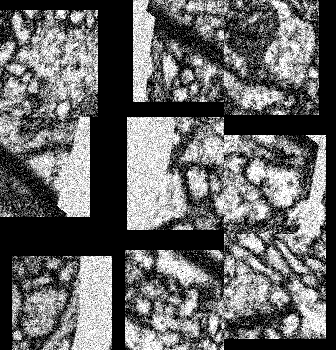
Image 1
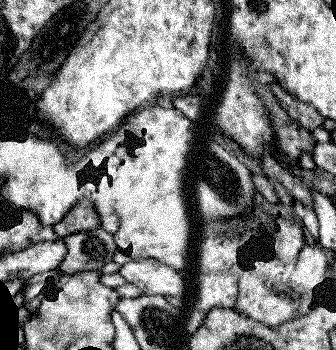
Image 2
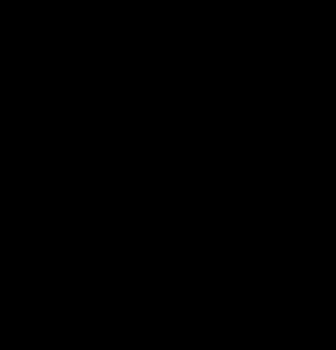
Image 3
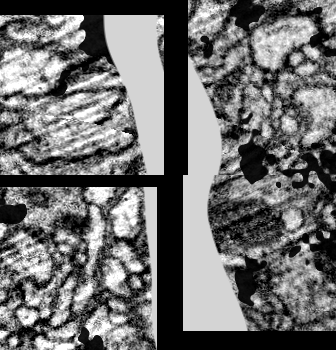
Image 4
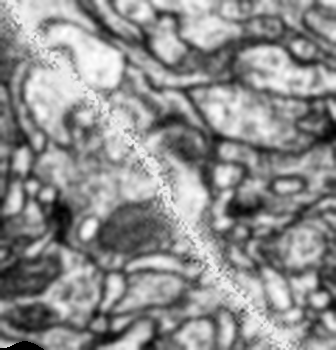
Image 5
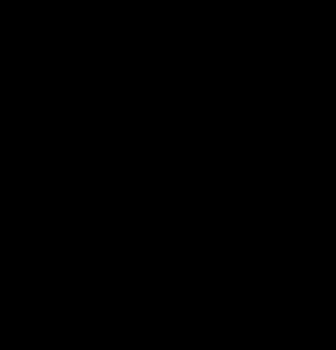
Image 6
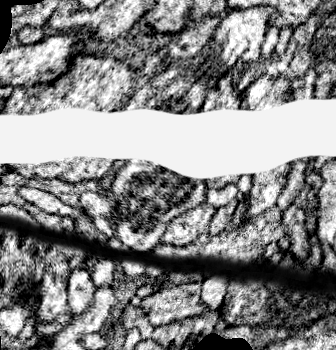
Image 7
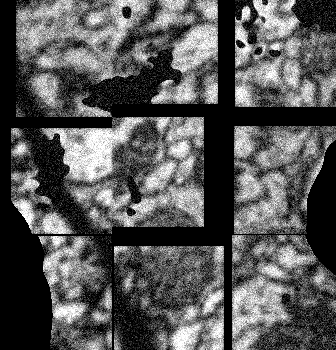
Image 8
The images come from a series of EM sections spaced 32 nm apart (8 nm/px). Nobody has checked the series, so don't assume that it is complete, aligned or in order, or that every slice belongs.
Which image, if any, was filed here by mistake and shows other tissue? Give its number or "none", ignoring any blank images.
2

